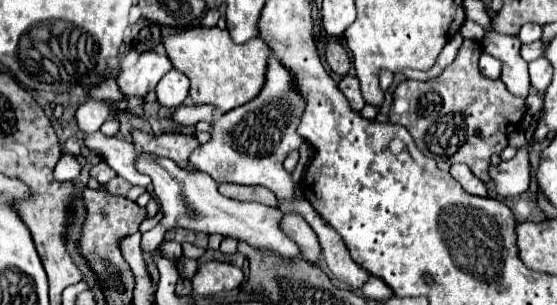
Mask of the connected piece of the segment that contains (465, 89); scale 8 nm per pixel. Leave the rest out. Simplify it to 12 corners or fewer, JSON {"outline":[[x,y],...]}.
{"outline":[[463,39],[435,79],[405,79],[389,121],[489,185],[526,113]]}

